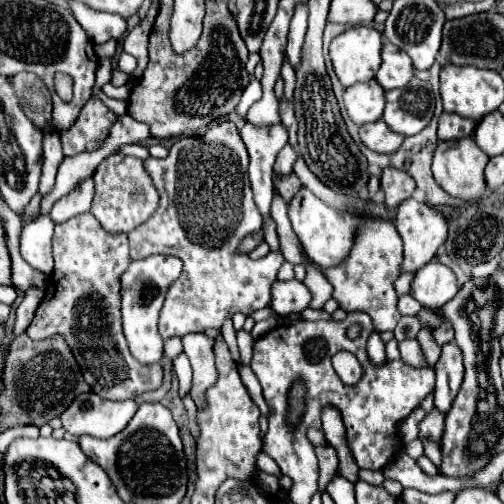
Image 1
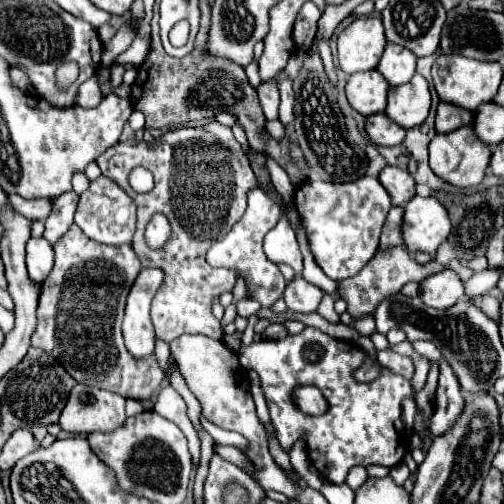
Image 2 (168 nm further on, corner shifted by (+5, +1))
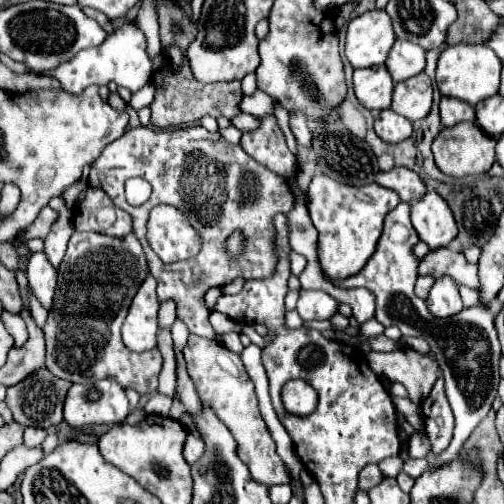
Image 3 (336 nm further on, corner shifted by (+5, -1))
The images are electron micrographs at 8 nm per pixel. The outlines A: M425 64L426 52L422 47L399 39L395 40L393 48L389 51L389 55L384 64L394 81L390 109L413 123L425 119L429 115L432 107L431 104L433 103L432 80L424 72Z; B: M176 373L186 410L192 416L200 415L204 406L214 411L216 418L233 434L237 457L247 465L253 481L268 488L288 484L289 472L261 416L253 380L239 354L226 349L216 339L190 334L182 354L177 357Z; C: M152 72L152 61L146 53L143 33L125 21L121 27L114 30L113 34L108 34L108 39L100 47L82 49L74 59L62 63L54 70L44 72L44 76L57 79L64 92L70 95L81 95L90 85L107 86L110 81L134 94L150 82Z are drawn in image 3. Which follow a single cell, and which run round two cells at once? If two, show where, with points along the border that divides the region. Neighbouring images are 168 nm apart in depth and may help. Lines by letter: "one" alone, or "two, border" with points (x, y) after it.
A: two, border (423, 72), (418, 72), (410, 78), (394, 83)
B: two, border (183, 353), (185, 372), (203, 406)
C: one

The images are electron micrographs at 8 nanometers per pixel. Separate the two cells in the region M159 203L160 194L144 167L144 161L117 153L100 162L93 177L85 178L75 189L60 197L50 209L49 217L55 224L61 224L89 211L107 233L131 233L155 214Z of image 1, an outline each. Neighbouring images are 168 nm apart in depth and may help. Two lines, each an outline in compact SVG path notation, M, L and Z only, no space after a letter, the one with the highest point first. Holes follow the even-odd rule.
M114 154L100 162L93 178L95 193L89 212L94 214L107 233L131 233L138 225L147 222L159 207L160 194L141 158Z
M85 178L79 185L75 186L71 192L60 197L50 209L49 217L55 224L67 222L70 218L75 218L80 214L85 214L90 210L92 199L95 193L94 178Z

